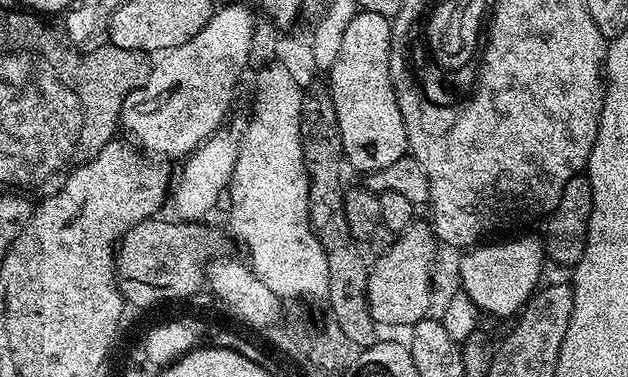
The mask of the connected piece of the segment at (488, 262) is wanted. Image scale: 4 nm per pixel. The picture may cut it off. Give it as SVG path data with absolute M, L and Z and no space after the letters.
M518 236L515 240L502 240L499 244L486 244L490 242L482 242L477 246L463 251L461 253L462 261L458 264L458 280L460 283L461 291L464 291L468 294L468 298L475 303L476 307L478 307L479 313L485 314L486 312L490 316L510 316L509 318L514 318L521 313L522 309L525 308L526 303L529 302L530 297L534 295L536 289L539 287L540 281L538 279L542 276L542 260L544 261L544 244L541 239L538 240L534 236Z

